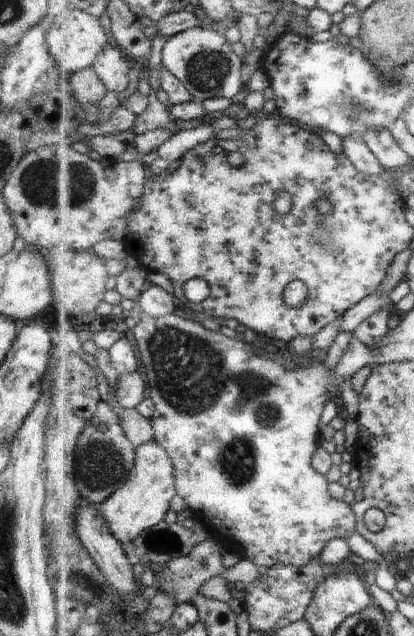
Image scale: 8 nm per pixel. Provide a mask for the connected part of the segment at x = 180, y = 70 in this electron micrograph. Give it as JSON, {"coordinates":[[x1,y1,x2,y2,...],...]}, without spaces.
{"coordinates":[[199,26,168,38,163,45,161,64,177,76,200,103,220,96,233,101,245,87,241,80,242,58,233,52,222,31]]}

